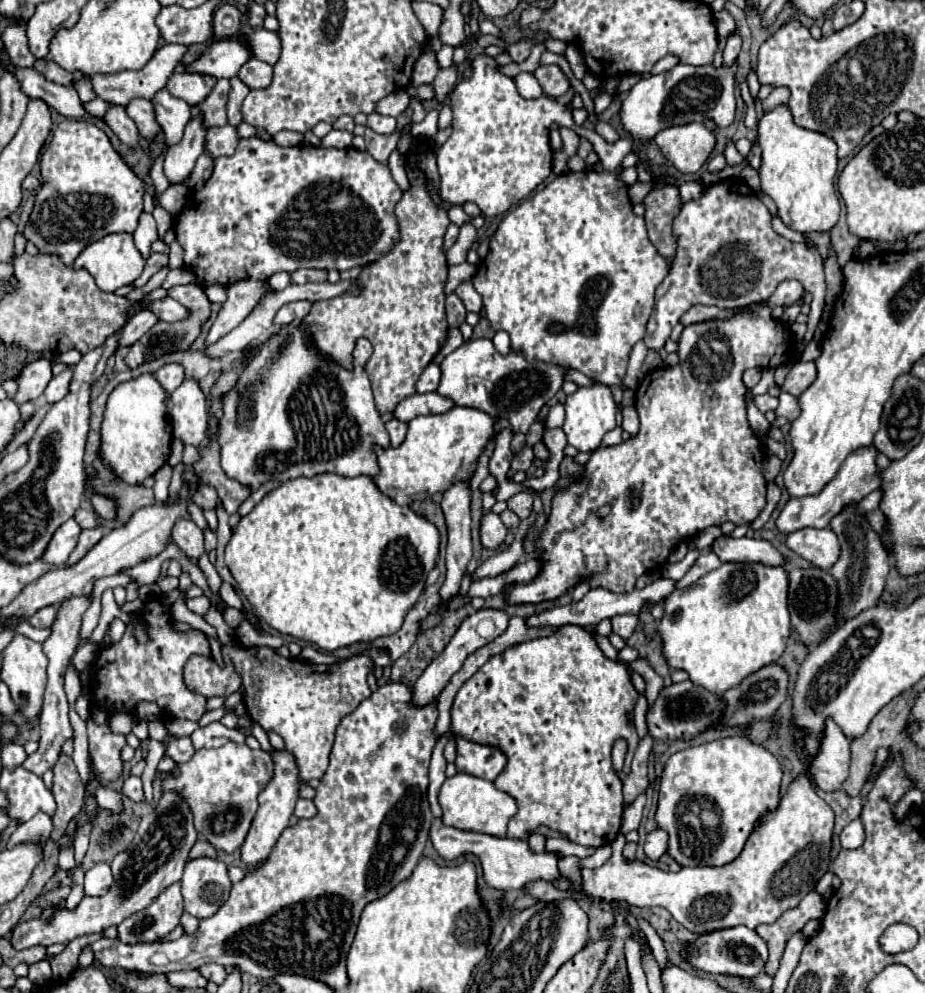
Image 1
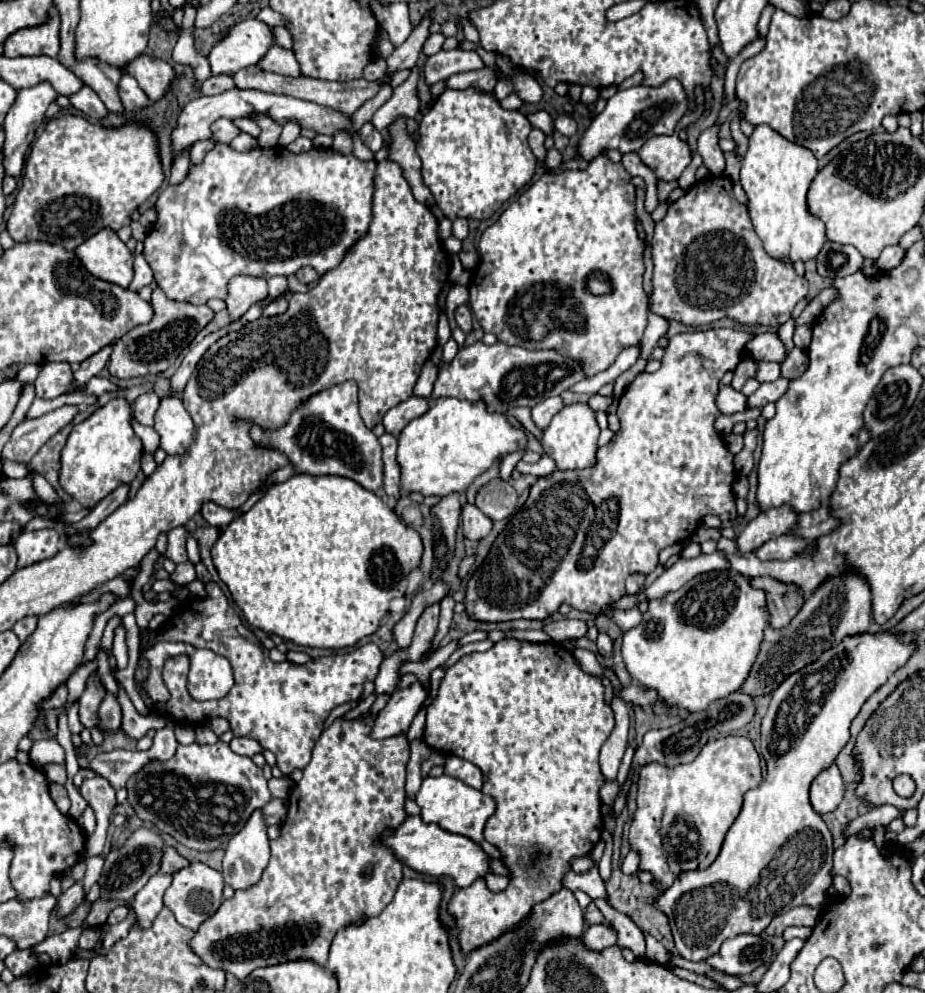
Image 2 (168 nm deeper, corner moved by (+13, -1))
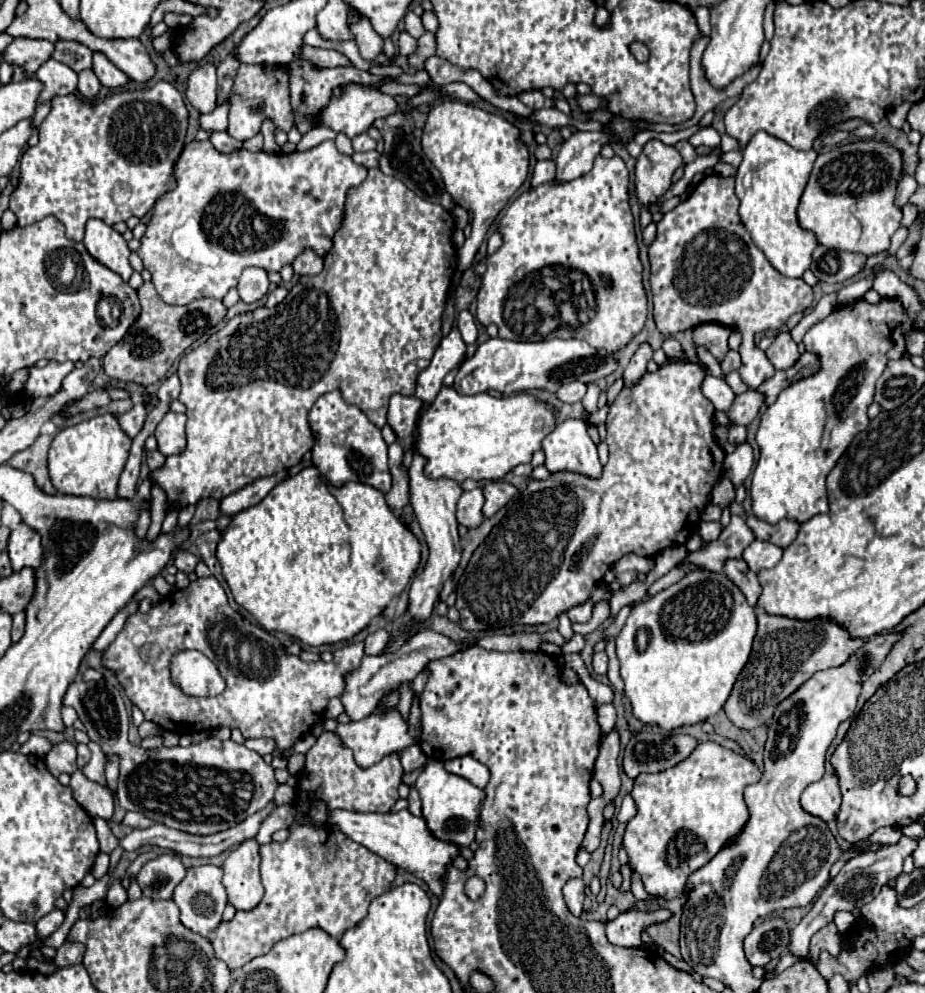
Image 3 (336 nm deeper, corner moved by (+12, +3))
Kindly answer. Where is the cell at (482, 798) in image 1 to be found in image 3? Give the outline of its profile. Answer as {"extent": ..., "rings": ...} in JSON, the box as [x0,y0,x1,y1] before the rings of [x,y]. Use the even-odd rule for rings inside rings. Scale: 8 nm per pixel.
{"extent":[415,759,485,847],"rings":[[[431,759],[423,765],[423,771],[415,783],[415,789],[419,791],[419,797],[423,803],[423,817],[433,837],[453,843],[457,847],[469,847],[479,827],[479,813],[485,801],[485,791],[471,785],[471,781],[445,771],[441,761],[431,761]]]}

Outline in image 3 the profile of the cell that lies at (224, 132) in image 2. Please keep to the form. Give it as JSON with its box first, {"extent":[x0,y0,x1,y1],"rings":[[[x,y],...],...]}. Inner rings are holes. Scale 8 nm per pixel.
{"extent":[227,65,293,141],"rings":[[[239,65],[229,93],[229,127],[227,133],[239,141],[247,141],[261,131],[263,121],[273,121],[277,131],[293,127],[293,111],[289,103],[289,73],[285,65]]]}

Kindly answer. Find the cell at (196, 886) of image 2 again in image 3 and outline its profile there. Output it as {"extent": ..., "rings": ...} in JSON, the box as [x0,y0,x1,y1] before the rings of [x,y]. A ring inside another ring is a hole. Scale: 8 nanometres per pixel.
{"extent":[173,865,227,937],"rings":[[[213,865],[191,867],[187,869],[187,877],[175,887],[175,893],[173,893],[173,901],[181,911],[181,923],[203,937],[213,935],[213,931],[221,923],[221,915],[227,905],[227,893],[221,883],[221,875],[223,875],[221,867],[213,867]]]}

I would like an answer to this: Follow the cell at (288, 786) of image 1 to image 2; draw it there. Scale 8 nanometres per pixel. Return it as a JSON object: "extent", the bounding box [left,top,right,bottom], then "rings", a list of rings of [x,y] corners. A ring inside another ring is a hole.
{"extent":[222,809,270,889],"rings":[[[256,809],[240,833],[236,833],[224,853],[222,875],[234,889],[246,889],[254,885],[270,859],[268,825],[262,817],[262,809]]]}

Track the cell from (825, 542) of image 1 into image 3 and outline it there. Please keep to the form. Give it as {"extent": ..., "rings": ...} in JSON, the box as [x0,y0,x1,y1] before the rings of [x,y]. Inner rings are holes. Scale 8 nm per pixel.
{"extent":[743,541,783,573],"rings":[[[753,541],[745,551],[743,551],[743,561],[747,563],[747,567],[755,573],[759,573],[759,569],[769,569],[775,567],[781,559],[783,551],[777,545],[765,543],[765,541]]]}

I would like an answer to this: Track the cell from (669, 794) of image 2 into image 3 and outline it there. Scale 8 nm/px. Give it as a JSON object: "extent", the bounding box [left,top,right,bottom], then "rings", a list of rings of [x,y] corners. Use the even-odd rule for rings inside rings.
{"extent":[623,741,761,899],"rings":[[[711,741],[697,745],[691,757],[683,759],[671,769],[665,769],[661,773],[641,773],[635,779],[635,787],[631,791],[637,805],[637,815],[627,823],[623,845],[629,855],[629,867],[641,877],[645,891],[663,899],[685,895],[689,875],[709,863],[725,845],[731,843],[731,839],[741,833],[743,825],[749,819],[743,791],[747,785],[759,779],[761,771],[751,759],[723,749],[721,745]]]}

